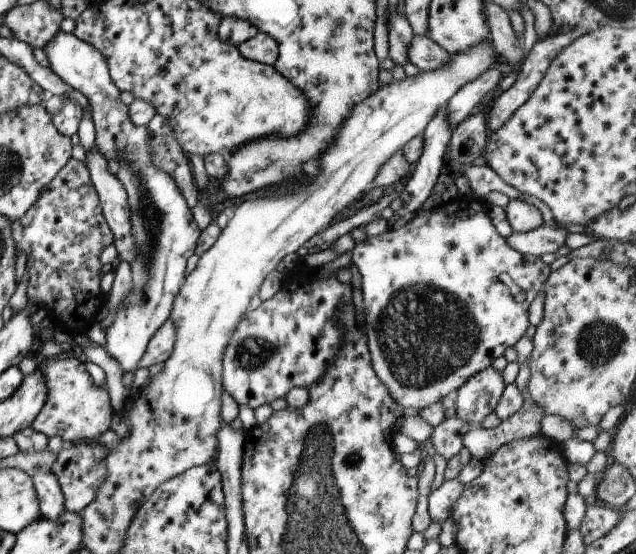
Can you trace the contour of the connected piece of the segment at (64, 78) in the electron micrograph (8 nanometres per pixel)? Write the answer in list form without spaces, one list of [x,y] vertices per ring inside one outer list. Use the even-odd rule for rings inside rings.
[[[58,31],[48,44],[43,48],[44,53],[46,54],[46,58],[48,59],[49,69],[66,85],[72,88],[73,90],[80,92],[86,100],[88,100],[88,104],[90,106],[90,112],[92,113],[92,125],[94,126],[95,132],[95,149],[97,153],[107,162],[115,161],[120,165],[118,171],[116,171],[115,177],[118,179],[118,182],[122,185],[124,192],[127,196],[127,205],[128,210],[130,211],[129,218],[129,227],[130,227],[130,236],[133,240],[133,245],[135,248],[135,255],[132,259],[130,265],[131,272],[131,289],[130,292],[122,299],[122,302],[117,306],[116,312],[114,313],[113,319],[109,324],[109,328],[105,330],[105,338],[106,343],[103,345],[103,349],[106,351],[106,354],[109,354],[110,358],[113,358],[120,370],[123,372],[123,378],[128,380],[138,369],[137,364],[139,363],[140,357],[144,354],[146,347],[148,346],[149,340],[152,338],[152,335],[156,333],[156,331],[162,326],[162,323],[166,321],[166,319],[170,316],[171,306],[173,305],[174,299],[180,290],[180,287],[183,285],[186,273],[186,261],[187,259],[195,253],[196,245],[200,236],[199,228],[196,226],[196,223],[193,221],[192,215],[190,214],[191,209],[188,208],[186,201],[182,198],[176,183],[174,183],[173,178],[170,177],[169,173],[163,171],[158,166],[153,164],[153,154],[151,151],[151,147],[149,146],[149,142],[151,141],[149,131],[144,126],[134,126],[129,119],[128,107],[123,105],[120,102],[120,91],[114,86],[112,79],[109,75],[109,70],[106,64],[106,59],[94,48],[91,47],[87,43],[83,43],[79,41],[73,34],[63,33],[62,31]]]

